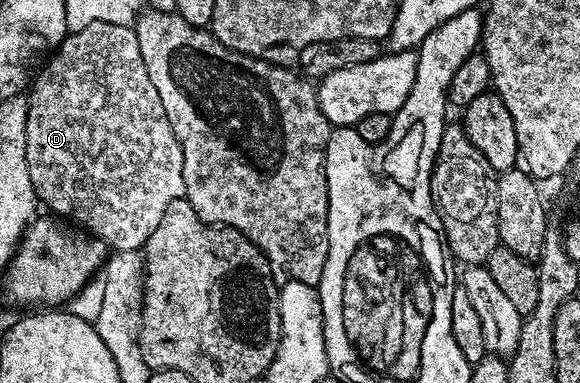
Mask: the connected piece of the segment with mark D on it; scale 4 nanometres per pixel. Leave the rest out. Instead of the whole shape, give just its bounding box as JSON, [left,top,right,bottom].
[26,21,184,251]

